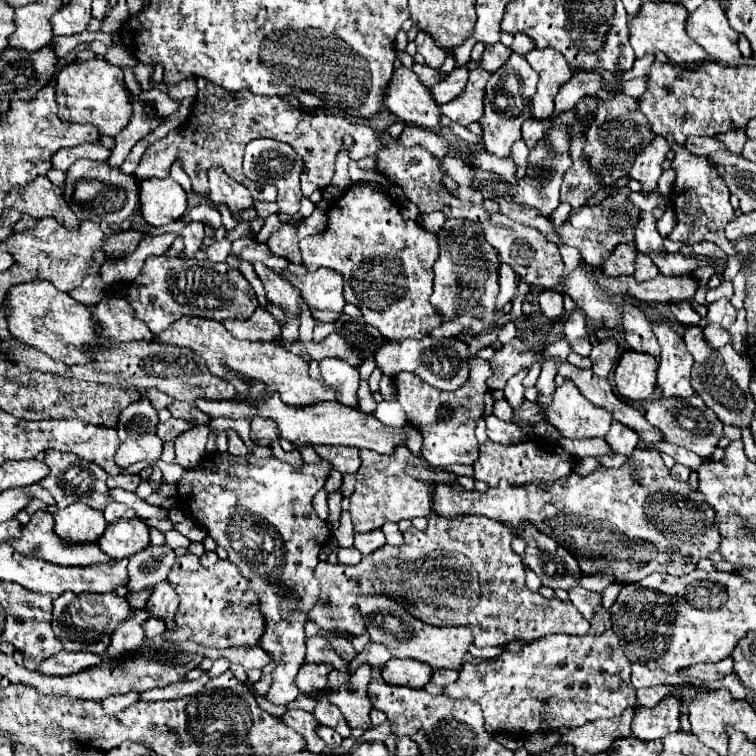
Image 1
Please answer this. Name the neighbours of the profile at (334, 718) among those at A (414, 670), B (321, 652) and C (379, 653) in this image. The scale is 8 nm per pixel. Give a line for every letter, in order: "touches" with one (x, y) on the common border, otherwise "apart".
A: apart
B: apart
C: apart

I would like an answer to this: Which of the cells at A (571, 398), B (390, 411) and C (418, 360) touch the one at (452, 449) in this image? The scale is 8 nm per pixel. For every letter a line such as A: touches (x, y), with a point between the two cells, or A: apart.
A: apart
B: touches (402, 408)
C: touches (432, 385)

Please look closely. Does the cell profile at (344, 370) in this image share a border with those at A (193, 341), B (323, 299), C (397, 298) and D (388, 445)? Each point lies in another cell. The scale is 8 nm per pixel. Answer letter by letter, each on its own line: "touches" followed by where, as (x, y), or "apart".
A: touches (332, 386)
B: apart
C: apart
D: touches (345, 404)

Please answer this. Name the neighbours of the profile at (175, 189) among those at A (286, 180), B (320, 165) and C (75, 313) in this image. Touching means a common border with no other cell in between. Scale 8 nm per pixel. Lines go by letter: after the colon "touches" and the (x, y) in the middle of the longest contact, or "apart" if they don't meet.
A: apart
B: touches (154, 177)
C: apart

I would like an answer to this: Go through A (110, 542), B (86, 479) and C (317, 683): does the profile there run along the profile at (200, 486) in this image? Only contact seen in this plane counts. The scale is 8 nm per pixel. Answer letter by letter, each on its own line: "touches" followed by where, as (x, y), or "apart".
A: apart
B: apart
C: touches (295, 678)

